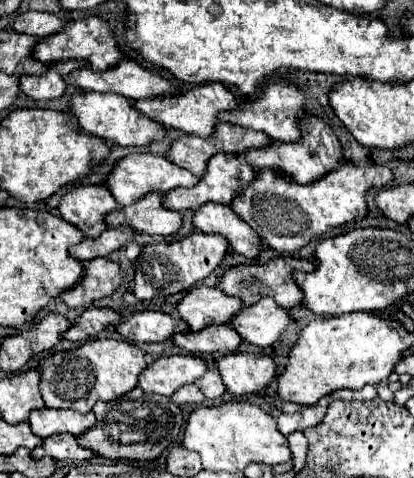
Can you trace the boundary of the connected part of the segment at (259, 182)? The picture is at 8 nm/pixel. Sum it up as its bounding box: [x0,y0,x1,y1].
[230,162,392,254]

